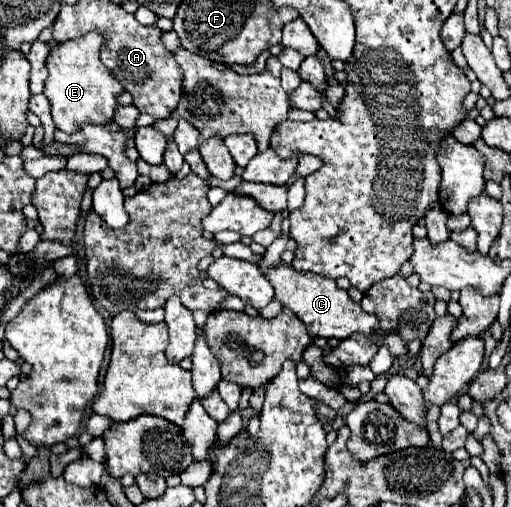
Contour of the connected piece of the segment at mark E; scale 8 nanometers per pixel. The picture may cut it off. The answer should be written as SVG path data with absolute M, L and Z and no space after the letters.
M89 32L81 38L55 44L49 52L49 78L45 82L43 94L51 102L51 116L55 126L67 134L75 134L83 124L109 124L113 122L113 114L119 108L117 98L123 94L123 86L101 64L101 46L103 38L95 32Z

